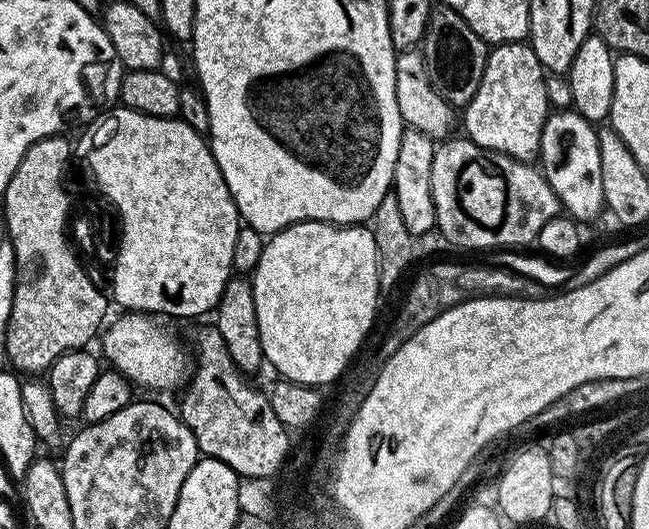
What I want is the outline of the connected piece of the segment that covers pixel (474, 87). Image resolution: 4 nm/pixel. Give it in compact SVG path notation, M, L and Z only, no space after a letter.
M433 7L430 22L426 22L426 34L422 41L426 70L434 90L446 98L453 109L463 109L478 94L482 74L486 70L489 45L452 8Z

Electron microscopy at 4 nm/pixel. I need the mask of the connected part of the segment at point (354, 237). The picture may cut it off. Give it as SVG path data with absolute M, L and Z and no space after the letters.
M303 220L275 233L265 243L262 258L251 273L254 310L258 318L260 345L265 361L283 379L299 384L332 384L357 359L356 351L376 320L376 299L382 295L376 261L376 243L371 227L326 224Z

